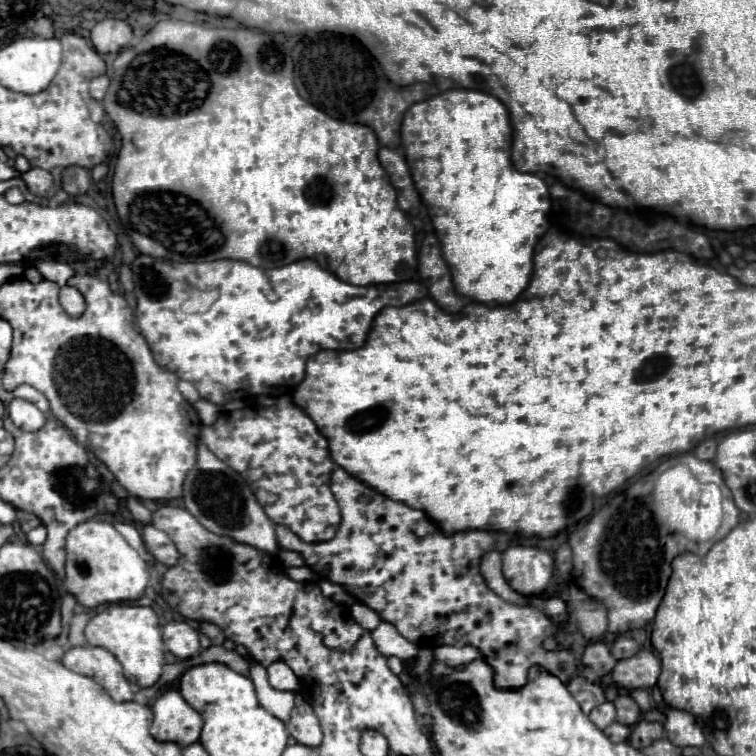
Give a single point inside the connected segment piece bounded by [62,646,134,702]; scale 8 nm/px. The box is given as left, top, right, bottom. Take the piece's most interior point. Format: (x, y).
(97, 663)

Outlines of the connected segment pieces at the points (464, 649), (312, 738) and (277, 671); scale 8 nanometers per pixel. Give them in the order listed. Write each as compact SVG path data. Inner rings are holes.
M438 646L434 650L434 656L436 660L446 662L448 666L462 666L480 658L482 652L474 646Z
M296 692L296 706L290 714L290 720L286 722L286 730L304 746L318 748L322 744L322 730L318 716L314 714L310 702L298 692Z
M278 660L278 662L270 664L266 670L268 670L268 680L270 680L272 688L286 690L286 692L296 692L300 688L300 682L298 682L294 670L286 662Z

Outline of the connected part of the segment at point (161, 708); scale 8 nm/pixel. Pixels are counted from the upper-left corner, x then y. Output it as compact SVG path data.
M177 689L164 692L152 706L154 722L150 734L160 742L176 742L178 746L188 746L198 742L204 720L198 710L194 710Z

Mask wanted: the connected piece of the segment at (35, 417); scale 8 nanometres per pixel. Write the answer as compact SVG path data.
M14 398L8 404L8 416L18 428L26 432L36 432L46 424L44 412L40 412L32 402L22 400L22 398Z

